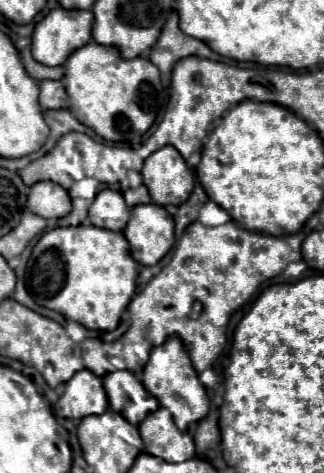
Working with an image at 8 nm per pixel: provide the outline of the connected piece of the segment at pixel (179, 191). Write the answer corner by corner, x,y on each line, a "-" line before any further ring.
167,145
145,159
143,183
157,205
181,205
193,191
193,173
181,153

